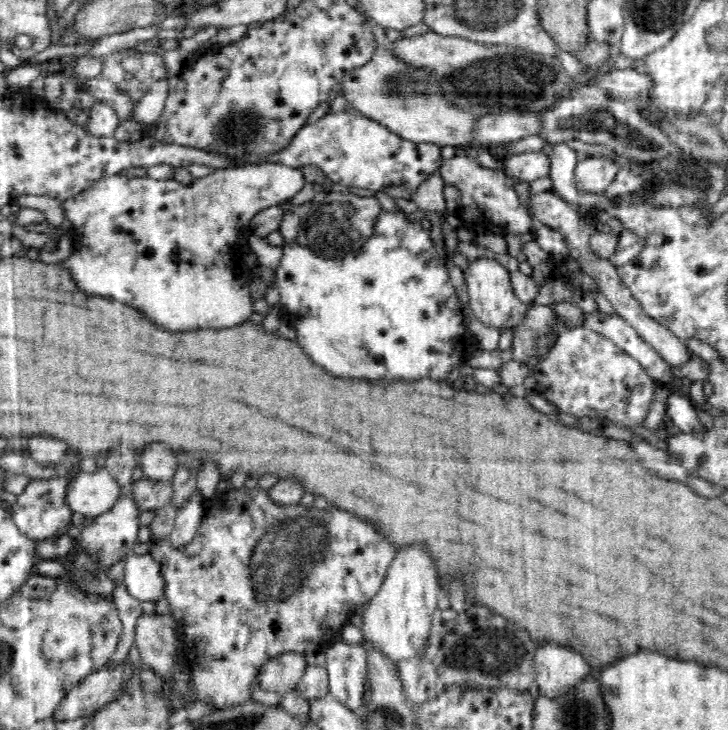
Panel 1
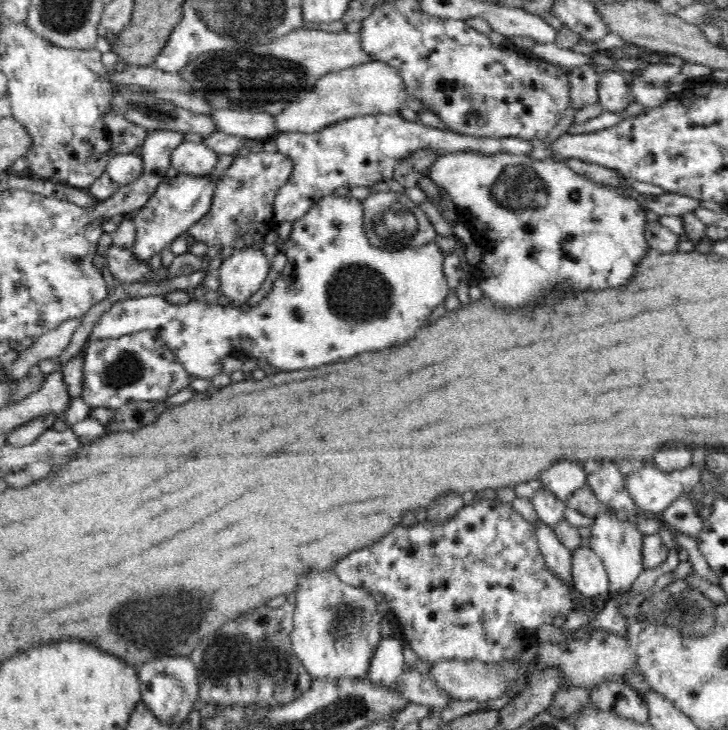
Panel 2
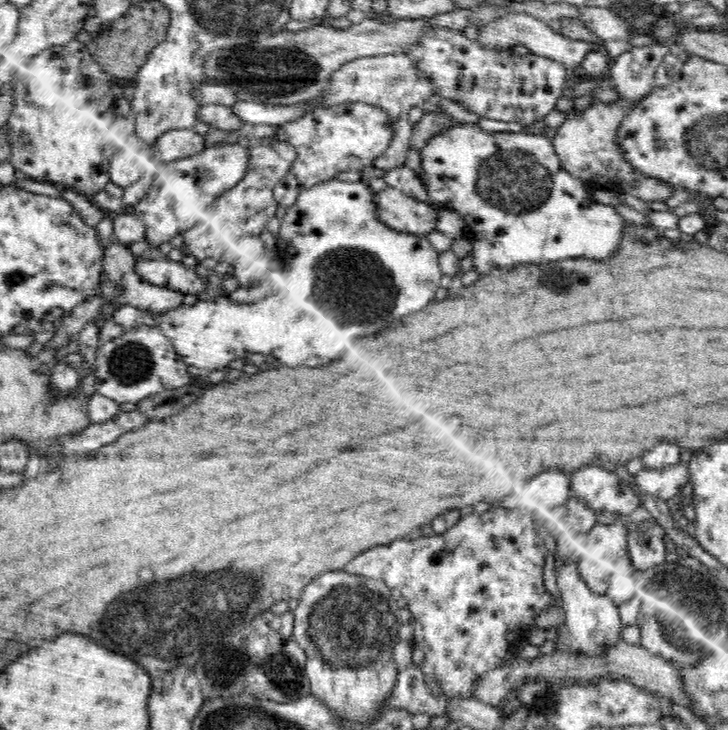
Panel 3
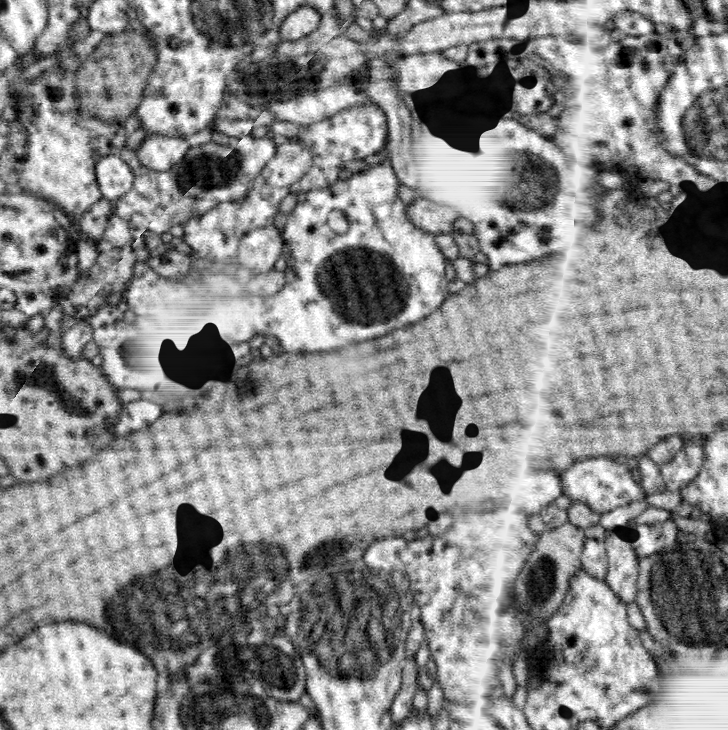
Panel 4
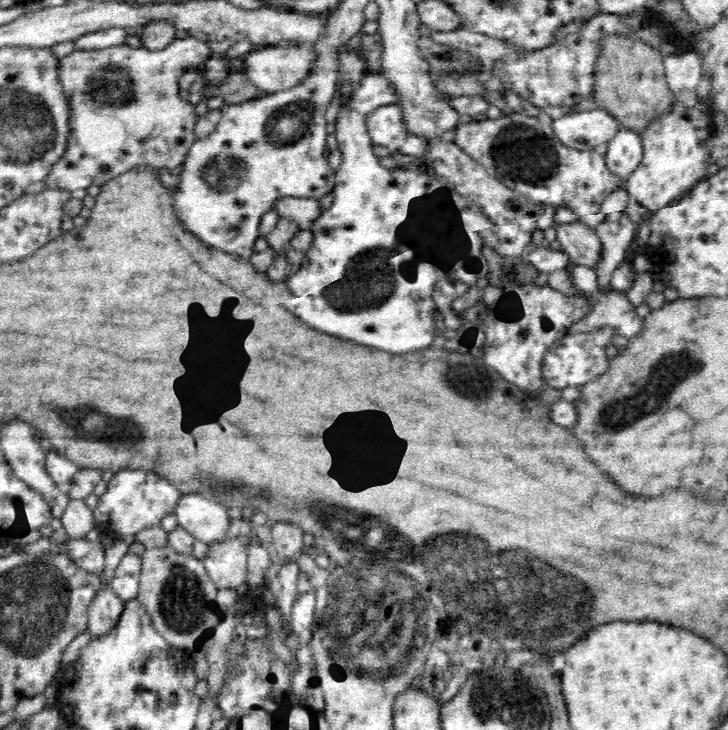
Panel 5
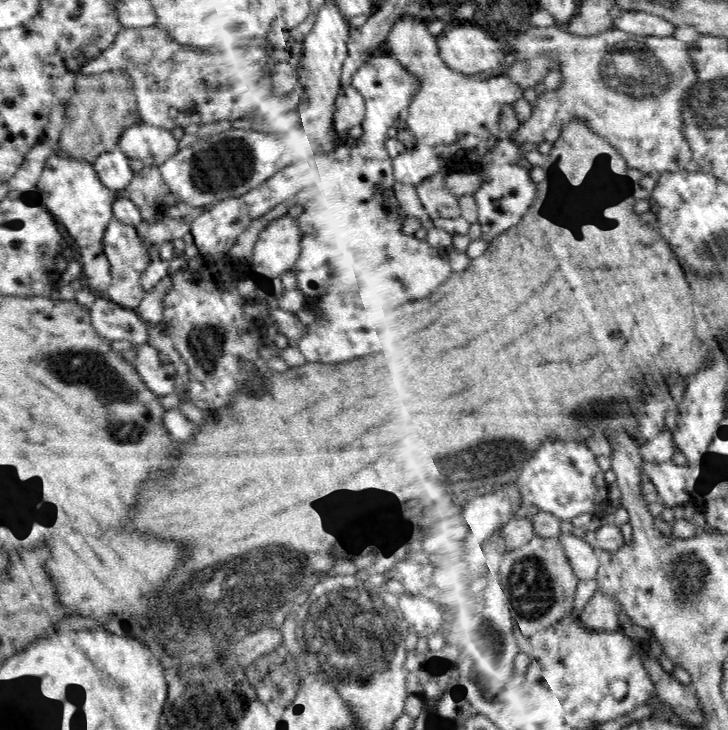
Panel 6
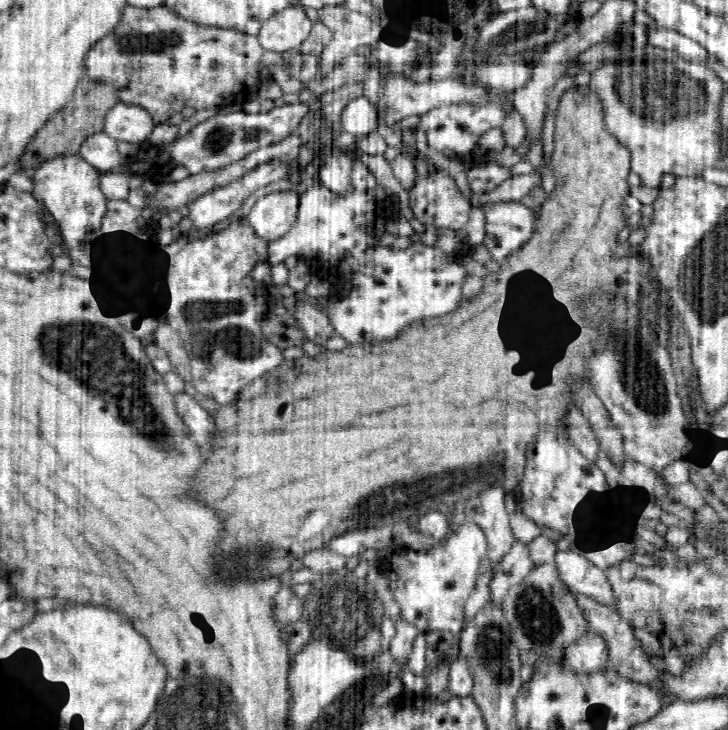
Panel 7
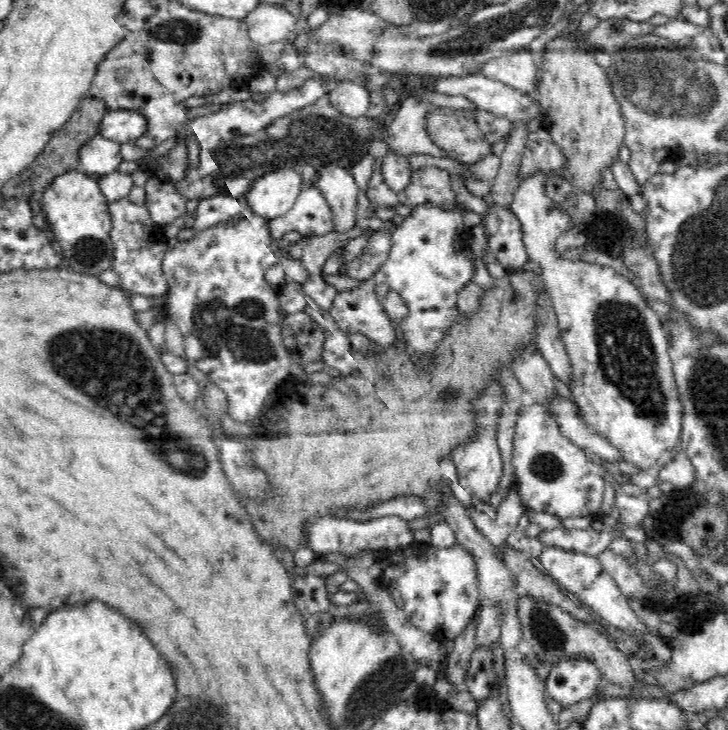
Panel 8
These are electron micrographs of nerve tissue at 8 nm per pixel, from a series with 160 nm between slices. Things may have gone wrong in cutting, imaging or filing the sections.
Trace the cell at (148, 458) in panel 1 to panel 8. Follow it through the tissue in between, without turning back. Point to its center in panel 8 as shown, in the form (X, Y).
(439, 589)

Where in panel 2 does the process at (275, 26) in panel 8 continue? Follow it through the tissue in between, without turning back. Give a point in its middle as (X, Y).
(328, 0)

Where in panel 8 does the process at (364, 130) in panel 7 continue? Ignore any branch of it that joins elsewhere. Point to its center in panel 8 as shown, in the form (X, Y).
(352, 100)

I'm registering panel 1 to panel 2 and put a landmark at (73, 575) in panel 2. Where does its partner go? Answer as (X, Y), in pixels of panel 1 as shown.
(654, 575)

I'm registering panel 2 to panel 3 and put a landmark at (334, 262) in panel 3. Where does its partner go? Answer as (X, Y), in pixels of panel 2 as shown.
(338, 266)

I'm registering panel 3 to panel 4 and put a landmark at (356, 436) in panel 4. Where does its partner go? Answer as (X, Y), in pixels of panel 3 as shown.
(356, 440)

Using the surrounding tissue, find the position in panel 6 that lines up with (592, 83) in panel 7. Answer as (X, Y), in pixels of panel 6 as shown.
(585, 67)

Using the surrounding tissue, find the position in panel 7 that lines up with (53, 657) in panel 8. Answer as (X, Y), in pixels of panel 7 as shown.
(46, 649)

